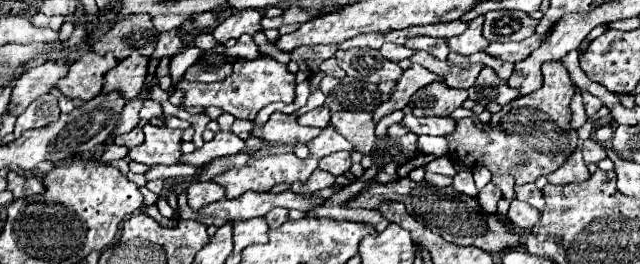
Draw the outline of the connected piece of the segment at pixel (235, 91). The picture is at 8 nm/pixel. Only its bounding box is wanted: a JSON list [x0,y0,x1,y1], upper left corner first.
[176,56,294,120]

